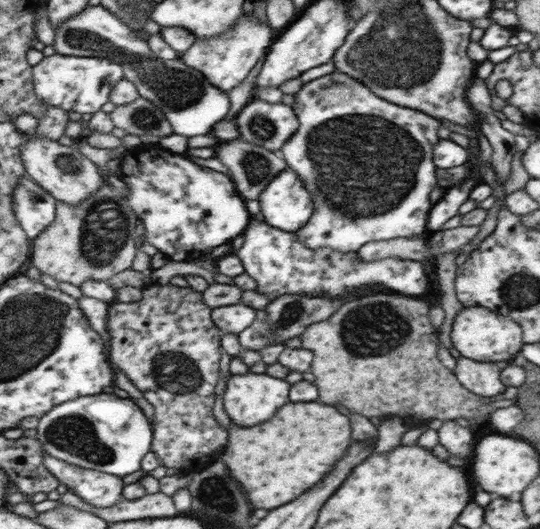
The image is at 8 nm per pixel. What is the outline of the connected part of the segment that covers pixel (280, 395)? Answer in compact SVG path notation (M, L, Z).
M247 372L245 375L231 375L226 381L221 398L223 409L234 425L252 427L268 421L278 411L278 407L288 401L286 395L288 395L288 383L284 383L282 379L274 379L264 373L257 375Z

